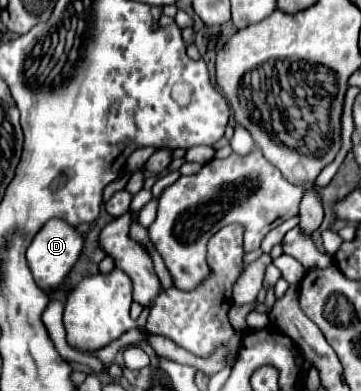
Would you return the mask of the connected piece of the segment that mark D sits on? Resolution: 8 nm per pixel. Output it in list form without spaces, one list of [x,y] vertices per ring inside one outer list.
[[[51,219],[43,229],[33,237],[29,249],[27,249],[27,261],[31,265],[35,283],[45,291],[51,293],[51,287],[59,287],[63,279],[69,275],[73,265],[77,263],[83,249],[83,237],[77,233],[75,227],[65,223],[63,219]]]

